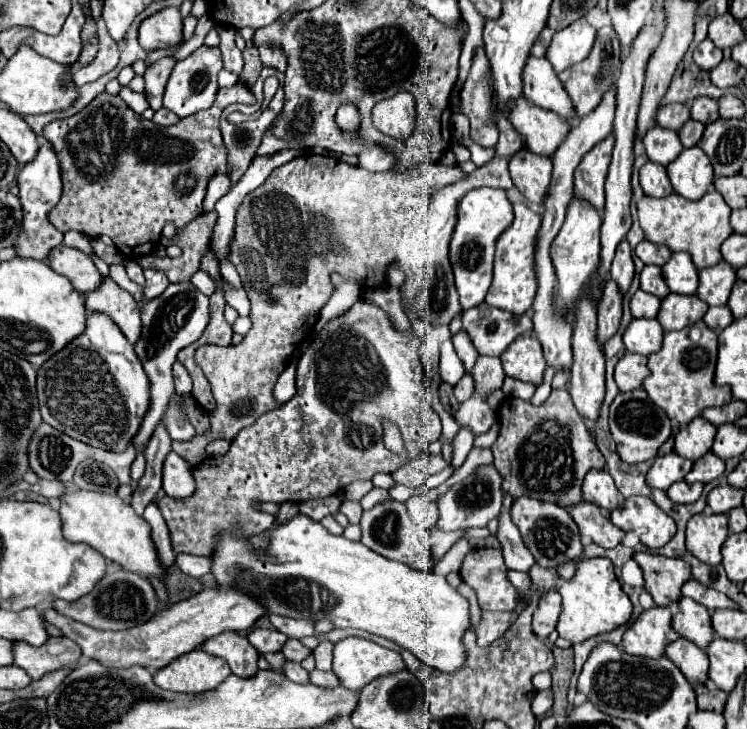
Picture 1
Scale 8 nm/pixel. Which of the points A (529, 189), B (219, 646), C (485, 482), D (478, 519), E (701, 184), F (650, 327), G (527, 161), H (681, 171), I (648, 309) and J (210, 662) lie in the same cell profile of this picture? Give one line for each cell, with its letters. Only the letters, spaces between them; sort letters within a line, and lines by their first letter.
A G
B
C D
E H
F
I
J

